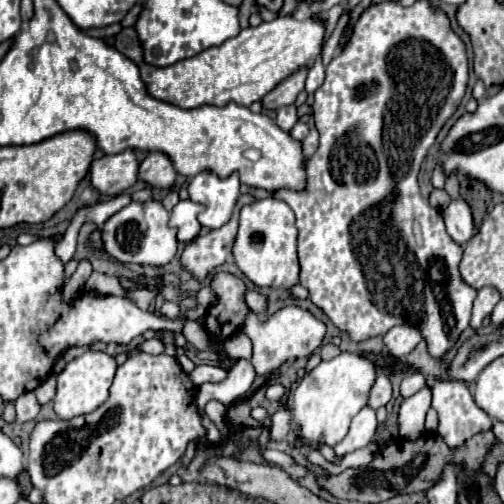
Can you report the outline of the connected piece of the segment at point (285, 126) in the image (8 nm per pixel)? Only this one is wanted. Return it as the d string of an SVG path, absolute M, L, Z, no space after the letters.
M288 105L288 107L280 107L278 109L278 115L276 115L276 125L282 129L282 131L290 131L294 127L294 123L298 121L296 117L296 107L294 105Z

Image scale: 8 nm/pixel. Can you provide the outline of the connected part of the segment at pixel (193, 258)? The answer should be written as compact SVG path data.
M250 193L240 195L240 199L234 207L232 219L224 227L220 227L216 231L200 233L196 239L192 239L186 245L186 249L180 257L180 263L194 279L204 281L206 277L210 277L216 271L216 267L224 265L232 257L232 243L236 241L240 207L244 207L248 203L254 203L254 201L256 199Z

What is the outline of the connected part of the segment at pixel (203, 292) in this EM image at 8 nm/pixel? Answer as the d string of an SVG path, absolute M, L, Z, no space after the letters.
M202 287L200 289L200 293L196 293L196 299L198 299L198 303L202 305L202 307L212 307L212 305L216 305L216 293L210 289L210 287Z

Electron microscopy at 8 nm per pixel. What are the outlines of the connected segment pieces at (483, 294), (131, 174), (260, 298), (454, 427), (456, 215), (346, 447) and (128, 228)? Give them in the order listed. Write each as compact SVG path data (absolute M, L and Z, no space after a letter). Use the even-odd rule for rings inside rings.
M482 287L474 299L474 311L472 311L472 321L470 327L476 331L482 325L482 319L492 313L494 305L500 301L500 295L494 287Z
M126 149L122 153L104 155L102 159L96 159L90 167L90 181L92 187L102 195L116 197L118 193L124 193L138 181L136 171L136 155L132 149Z
M248 291L244 295L244 301L248 303L248 307L252 311L256 311L258 315L264 315L264 311L266 311L266 299L264 299L264 295L260 295L258 291Z
M436 377L436 383L432 385L432 407L438 411L438 435L446 441L446 445L454 451L456 447L462 447L472 435L486 431L492 427L492 421L488 413L480 407L476 407L476 401L472 399L470 389L464 383L456 383L454 379Z
M456 199L448 205L448 209L444 209L444 223L446 223L446 231L448 235L458 243L458 245L466 245L472 235L474 235L474 225L472 225L472 213L470 207L466 205L464 199Z
M364 407L358 415L354 415L348 435L334 447L336 455L346 455L346 453L352 453L360 447L366 447L374 439L376 425L378 425L376 411L370 407Z
M148 199L144 203L128 203L124 209L114 213L102 227L102 241L106 253L116 257L124 263L140 263L140 265L152 265L160 267L172 261L178 249L176 231L168 227L170 213L164 209L164 205L156 199Z

